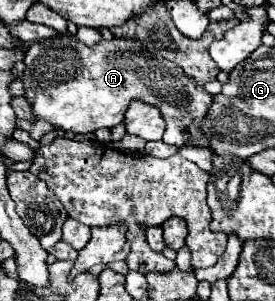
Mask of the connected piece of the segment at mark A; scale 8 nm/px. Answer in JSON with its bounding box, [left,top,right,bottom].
[22,35,212,147]

